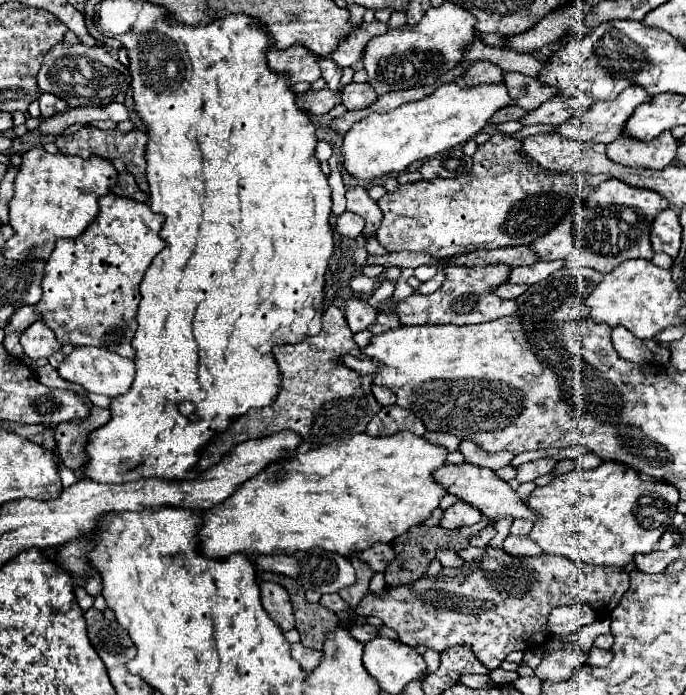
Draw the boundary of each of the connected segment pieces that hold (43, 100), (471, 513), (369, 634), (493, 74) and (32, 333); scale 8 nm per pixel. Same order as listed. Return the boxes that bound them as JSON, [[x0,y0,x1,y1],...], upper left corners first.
[[40,93,66,117],[440,501,482,529],[348,625,378,643],[456,61,502,87],[20,321,60,359]]

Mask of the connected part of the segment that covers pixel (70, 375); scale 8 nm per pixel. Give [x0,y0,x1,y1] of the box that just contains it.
[58,347,134,397]

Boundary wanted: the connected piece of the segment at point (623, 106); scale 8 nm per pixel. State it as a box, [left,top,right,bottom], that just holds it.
[556,85,652,143]

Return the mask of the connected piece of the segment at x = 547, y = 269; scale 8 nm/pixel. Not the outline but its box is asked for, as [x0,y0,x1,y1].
[510,261,564,285]

